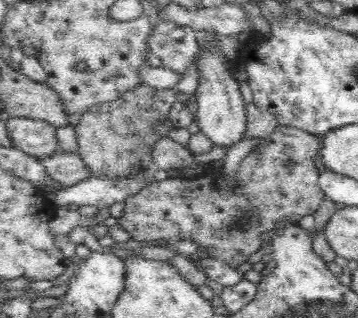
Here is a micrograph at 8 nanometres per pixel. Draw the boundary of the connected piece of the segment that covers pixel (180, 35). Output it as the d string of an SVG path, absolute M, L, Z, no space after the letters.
M160 20L148 34L147 47L165 68L184 72L199 51L198 36L199 33L189 26Z

